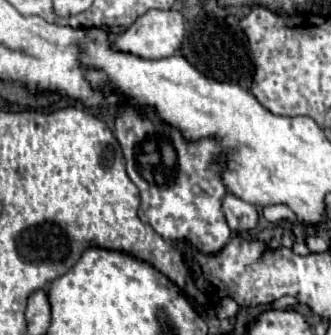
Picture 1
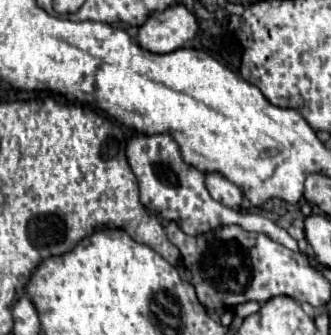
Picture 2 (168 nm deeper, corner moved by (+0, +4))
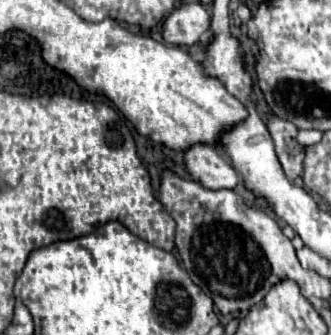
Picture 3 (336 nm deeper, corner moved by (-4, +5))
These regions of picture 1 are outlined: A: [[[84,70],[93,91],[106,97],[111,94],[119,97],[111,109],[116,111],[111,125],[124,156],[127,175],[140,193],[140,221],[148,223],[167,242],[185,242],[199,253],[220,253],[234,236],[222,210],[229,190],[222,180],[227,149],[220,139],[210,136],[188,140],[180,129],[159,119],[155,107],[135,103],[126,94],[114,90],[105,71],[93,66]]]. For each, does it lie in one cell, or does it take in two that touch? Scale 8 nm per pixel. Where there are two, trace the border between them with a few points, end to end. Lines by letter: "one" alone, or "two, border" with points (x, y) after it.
A: one

